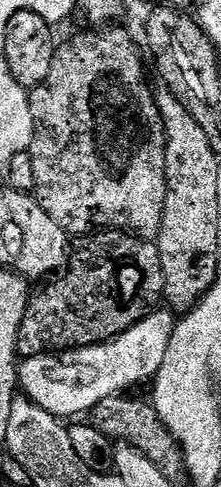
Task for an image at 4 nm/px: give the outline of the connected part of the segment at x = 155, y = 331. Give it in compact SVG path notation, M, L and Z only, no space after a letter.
M158 308L112 342L100 342L98 346L76 346L73 350L26 358L19 366L20 389L29 401L62 420L69 420L72 414L88 415L103 400L124 395L132 391L129 390L132 386L137 386L140 382L148 383L156 376L159 364L163 364L163 356L167 356L167 344L173 335L174 325L174 315L168 309Z

